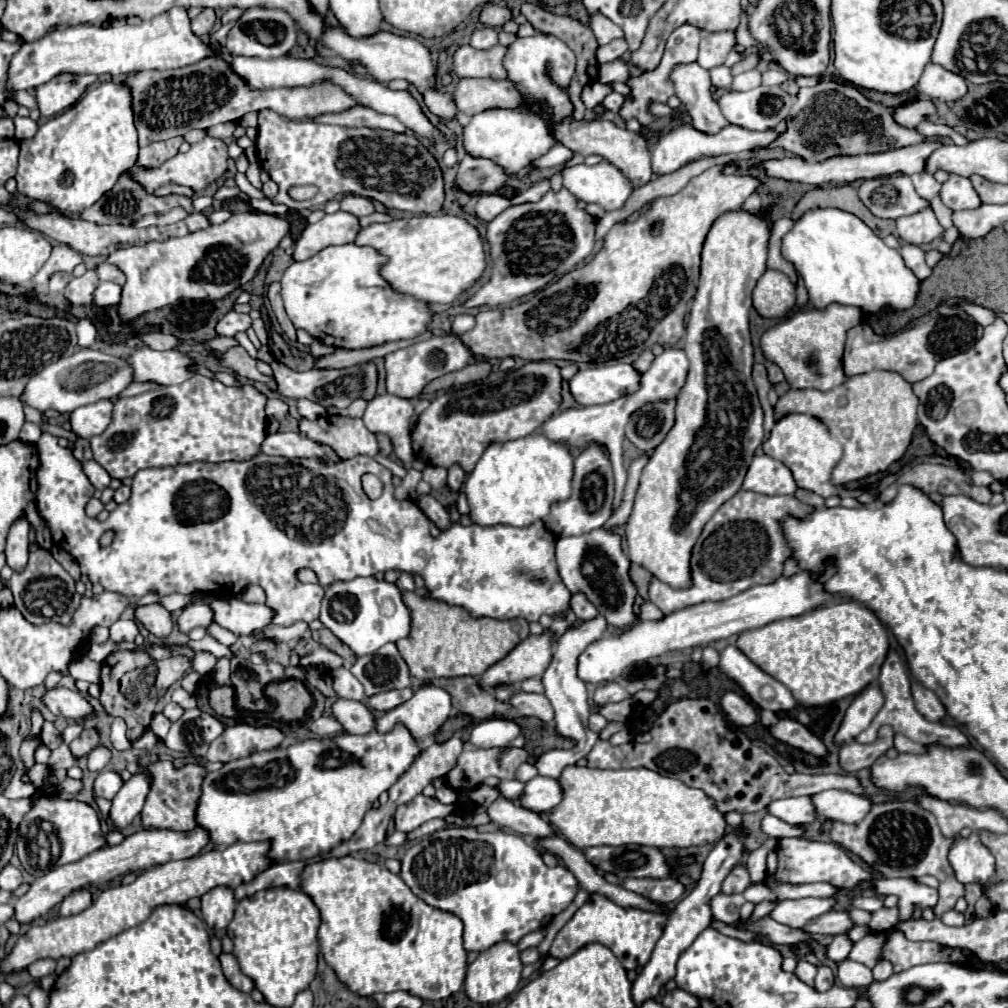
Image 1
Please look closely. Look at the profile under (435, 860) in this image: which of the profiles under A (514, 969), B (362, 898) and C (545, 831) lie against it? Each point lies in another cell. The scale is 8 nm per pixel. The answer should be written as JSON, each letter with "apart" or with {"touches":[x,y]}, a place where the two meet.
{"A":{"touches":[496,944]},"B":{"touches":[438,908]},"C":{"touches":[511,831]}}

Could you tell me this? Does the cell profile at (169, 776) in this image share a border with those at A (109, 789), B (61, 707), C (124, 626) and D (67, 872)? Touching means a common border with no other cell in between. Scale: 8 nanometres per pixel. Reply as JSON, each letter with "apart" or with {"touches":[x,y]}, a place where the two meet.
{"A":"apart","B":"apart","C":"apart","D":{"touches":[170,829]}}

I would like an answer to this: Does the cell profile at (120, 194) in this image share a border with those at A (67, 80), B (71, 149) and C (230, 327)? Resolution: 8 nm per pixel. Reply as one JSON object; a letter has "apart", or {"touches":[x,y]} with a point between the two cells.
{"A":"apart","B":{"touches":[103,194]},"C":"apart"}

